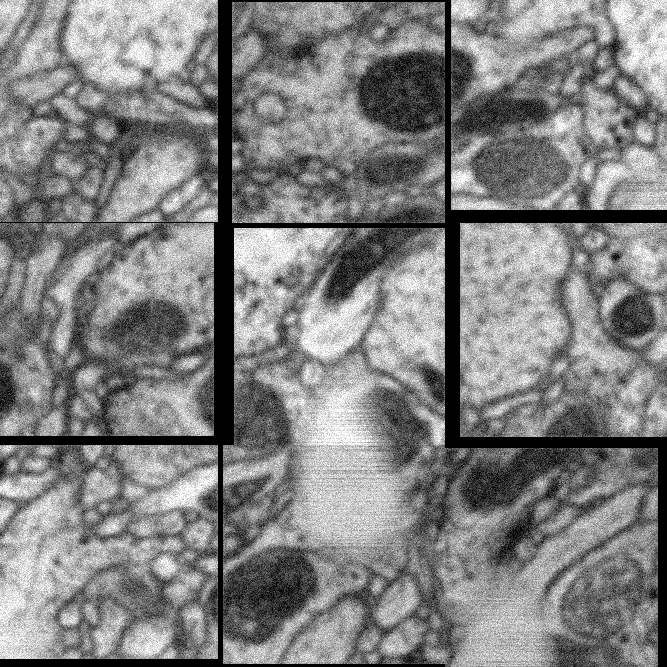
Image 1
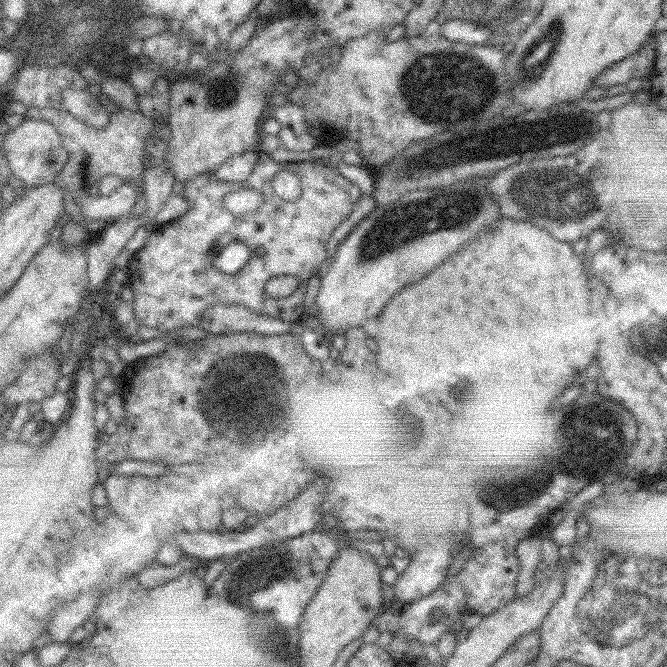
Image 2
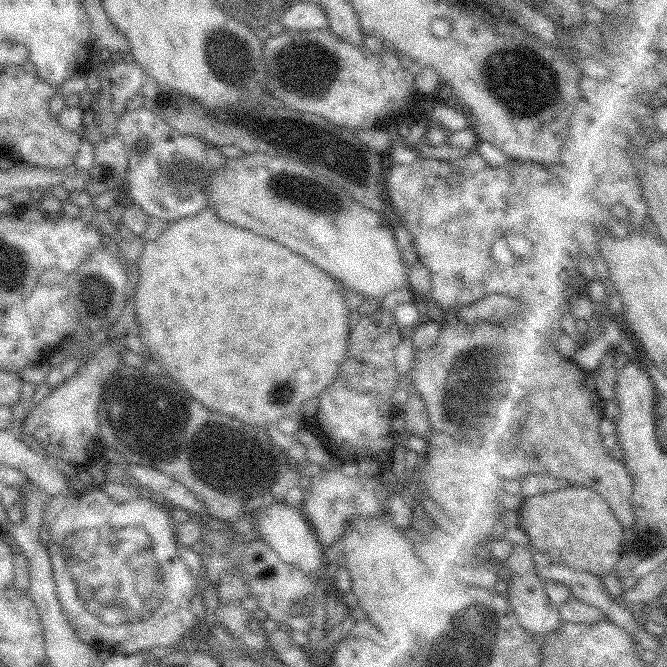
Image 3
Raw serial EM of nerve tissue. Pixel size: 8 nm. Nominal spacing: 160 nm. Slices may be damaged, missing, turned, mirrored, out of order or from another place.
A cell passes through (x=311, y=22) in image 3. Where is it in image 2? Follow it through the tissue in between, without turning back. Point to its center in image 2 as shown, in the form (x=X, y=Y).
(x=454, y=30)

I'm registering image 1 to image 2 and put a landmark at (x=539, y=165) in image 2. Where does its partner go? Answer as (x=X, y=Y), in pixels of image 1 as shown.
(x=508, y=141)

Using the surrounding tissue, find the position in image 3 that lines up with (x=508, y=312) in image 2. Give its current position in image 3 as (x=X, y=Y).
(x=227, y=291)

